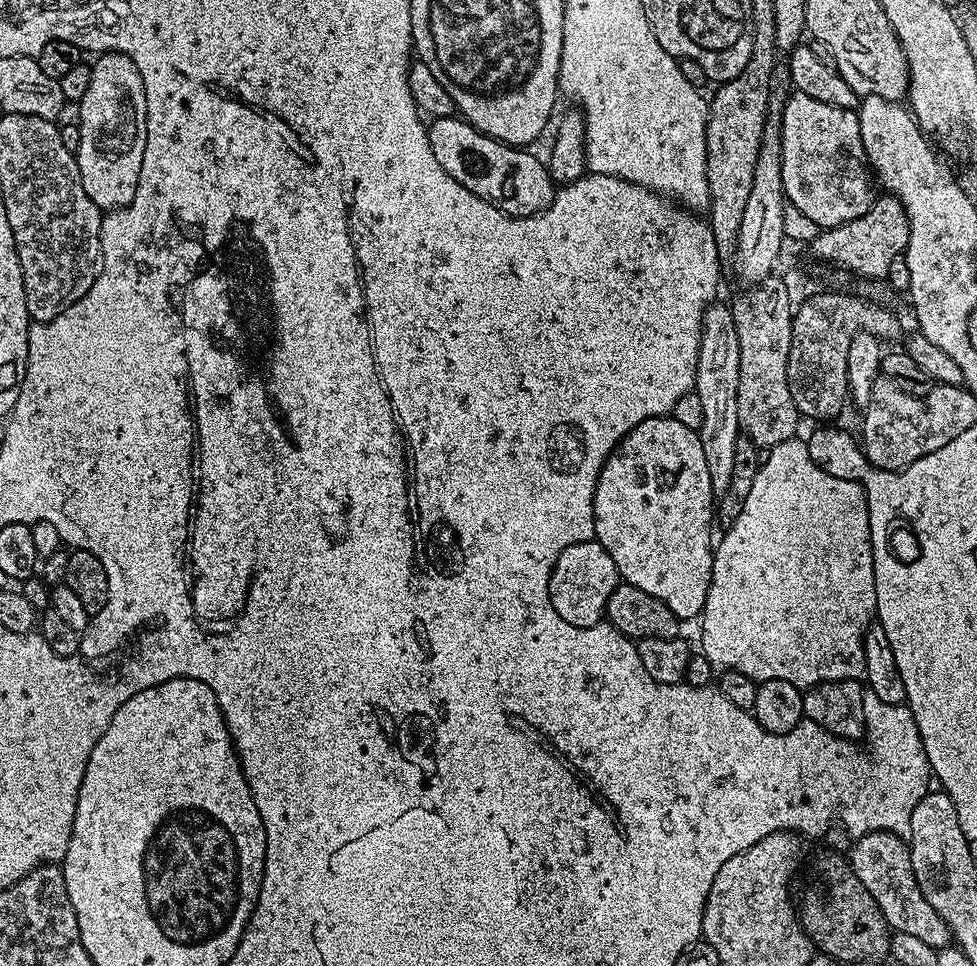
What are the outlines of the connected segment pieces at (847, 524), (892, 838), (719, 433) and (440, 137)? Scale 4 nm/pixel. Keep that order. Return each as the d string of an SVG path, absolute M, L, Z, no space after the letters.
M794 438L783 447L775 444L767 449L764 465L756 472L748 493L744 496L744 505L736 516L736 521L728 528L724 537L719 537L712 553L712 577L708 583L708 593L702 613L704 629L700 632L702 655L711 662L713 669L731 670L746 674L757 684L770 680L786 680L801 690L806 690L822 681L859 680L865 674L864 636L873 623L876 614L876 591L874 590L874 558L872 557L872 539L868 525L868 499L864 485L857 481L846 481L831 477L820 469L810 458L803 439Z
M871 832L855 841L852 853L847 853L846 859L852 865L854 874L858 874L858 882L870 890L873 898L880 903L882 914L886 918L892 932L914 934L926 942L926 946L937 950L953 943L952 932L946 922L926 902L918 882L914 878L914 866L910 858L910 844L903 836L895 836L893 832Z
M709 303L704 311L698 366L696 367L695 392L702 398L702 426L700 441L706 458L706 470L710 470L710 486L713 497L720 498L732 488L736 476L736 443L742 440L738 422L738 370L740 369L740 347L738 330L732 317L732 309L726 303Z
M438 116L427 125L430 150L438 158L438 166L450 174L466 190L478 194L498 210L511 216L532 216L548 207L556 197L557 185L552 184L549 165L538 162L523 147L512 147L493 136L480 132L473 124L455 116Z

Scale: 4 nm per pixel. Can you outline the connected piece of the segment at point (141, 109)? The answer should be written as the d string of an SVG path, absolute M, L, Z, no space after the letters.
M106 52L95 57L90 84L79 100L80 141L74 144L82 190L102 210L124 208L138 190L146 150L146 90L138 66L126 54Z

